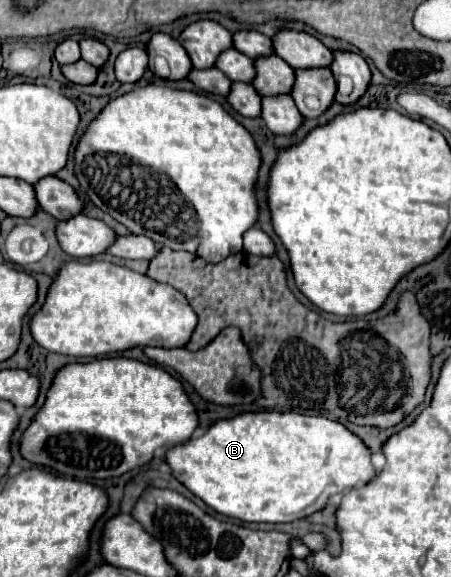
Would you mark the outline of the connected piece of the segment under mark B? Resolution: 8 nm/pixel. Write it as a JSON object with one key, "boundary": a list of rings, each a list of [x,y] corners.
{"boundary":[[[244,412],[236,418],[230,420],[220,420],[214,426],[208,428],[208,432],[202,438],[192,438],[180,446],[174,446],[168,450],[166,454],[166,462],[172,468],[172,474],[190,490],[194,492],[198,498],[202,498],[210,508],[214,508],[216,512],[230,516],[230,518],[238,518],[244,522],[270,522],[270,524],[278,524],[278,522],[294,522],[298,518],[306,518],[314,512],[320,512],[328,498],[334,494],[342,494],[358,484],[368,484],[372,478],[376,478],[376,468],[370,462],[370,452],[366,448],[366,444],[354,434],[350,432],[344,424],[324,418],[324,416],[302,416],[296,412]]]}

